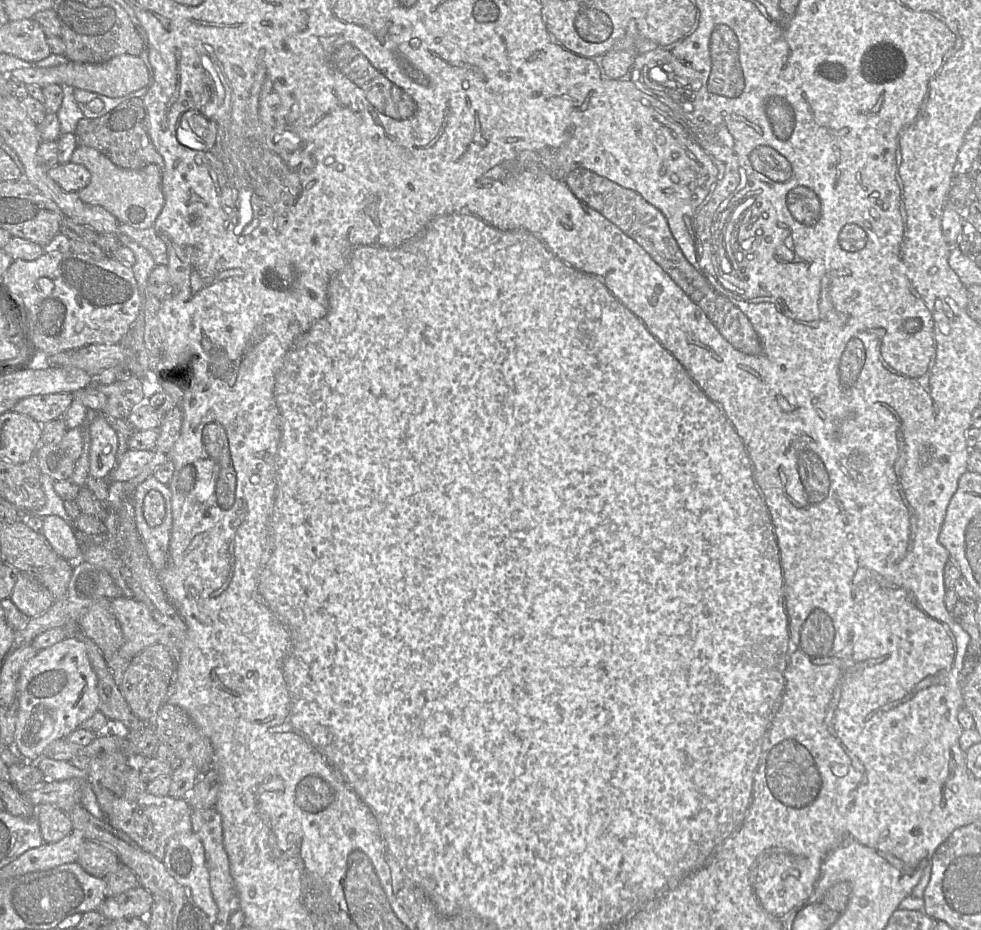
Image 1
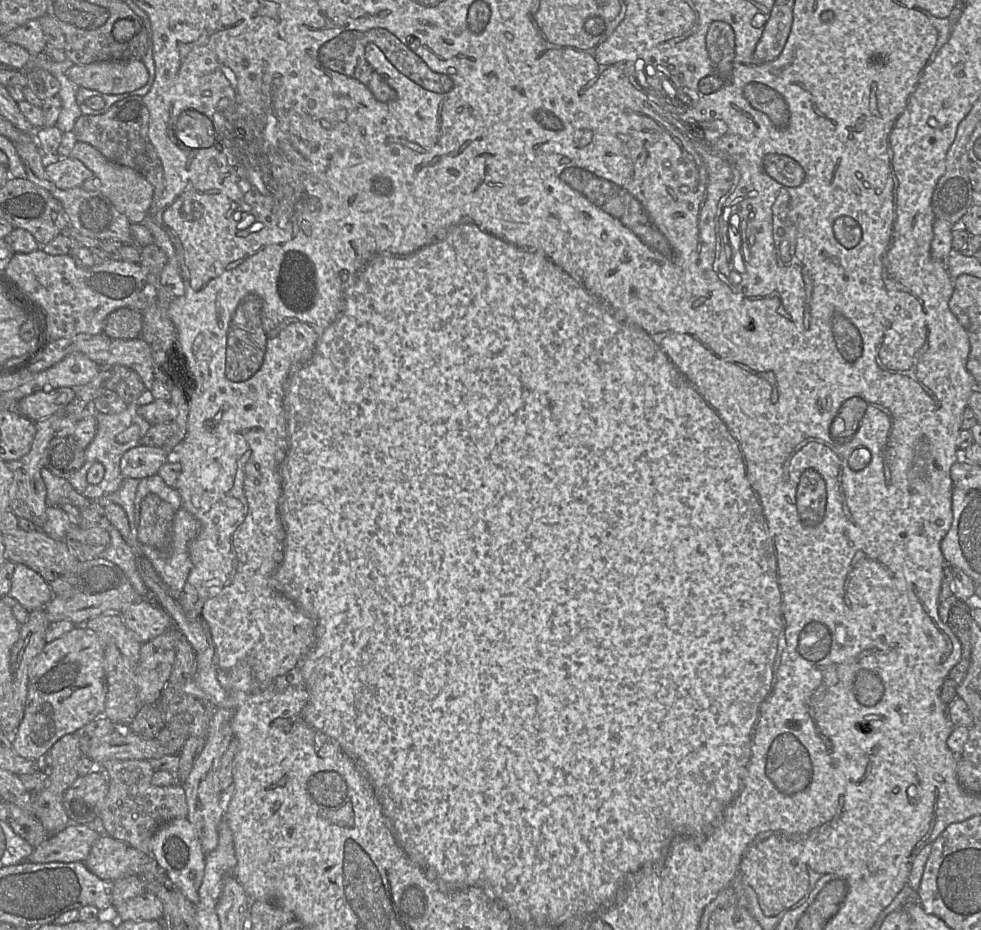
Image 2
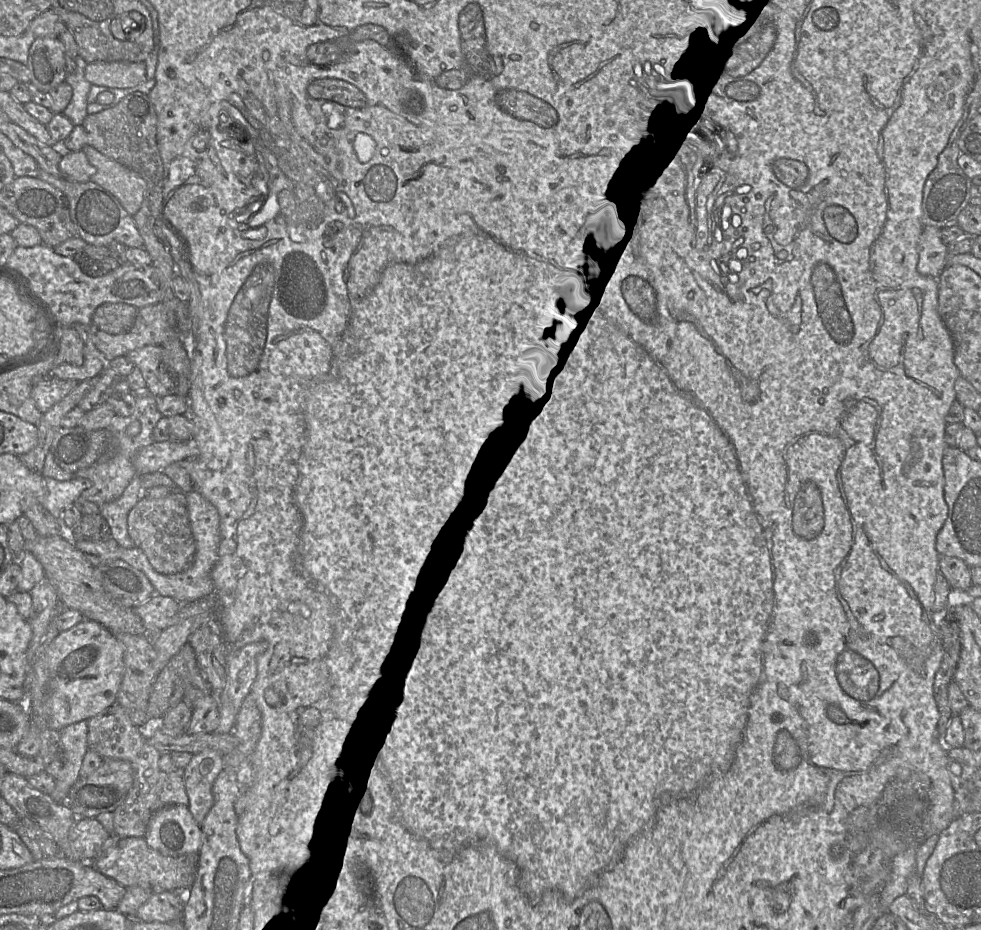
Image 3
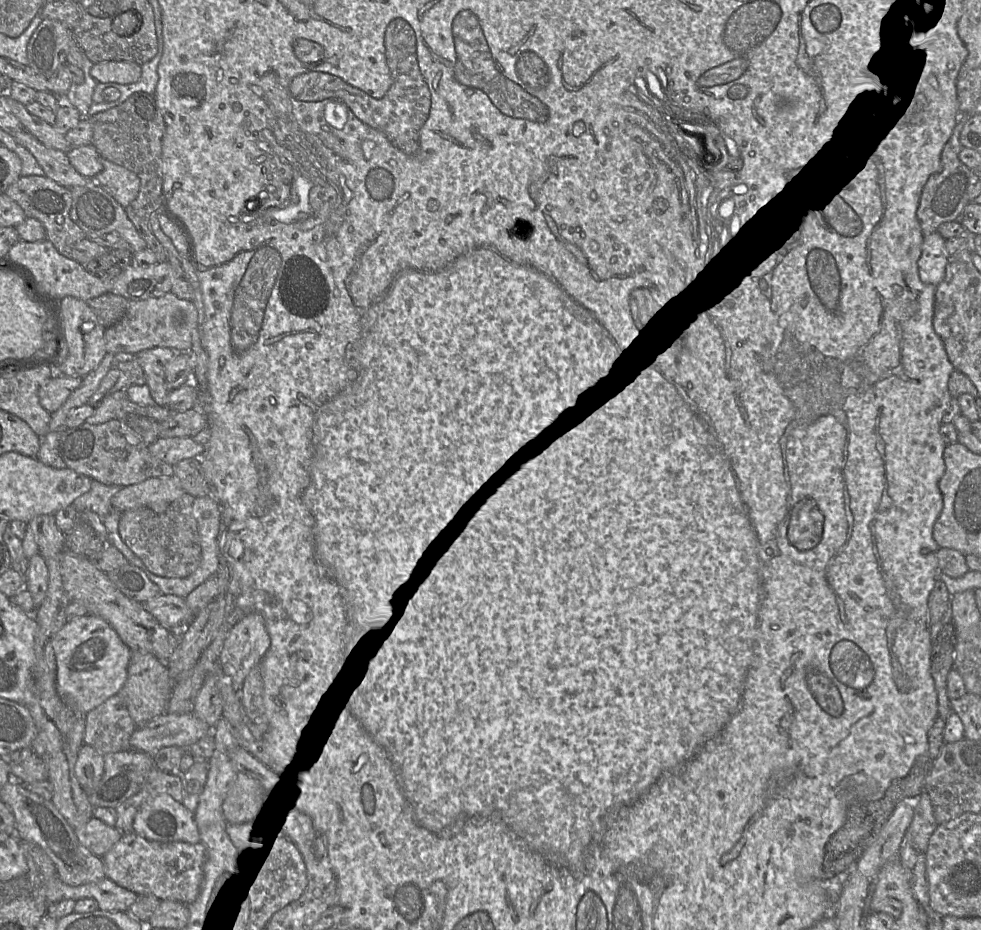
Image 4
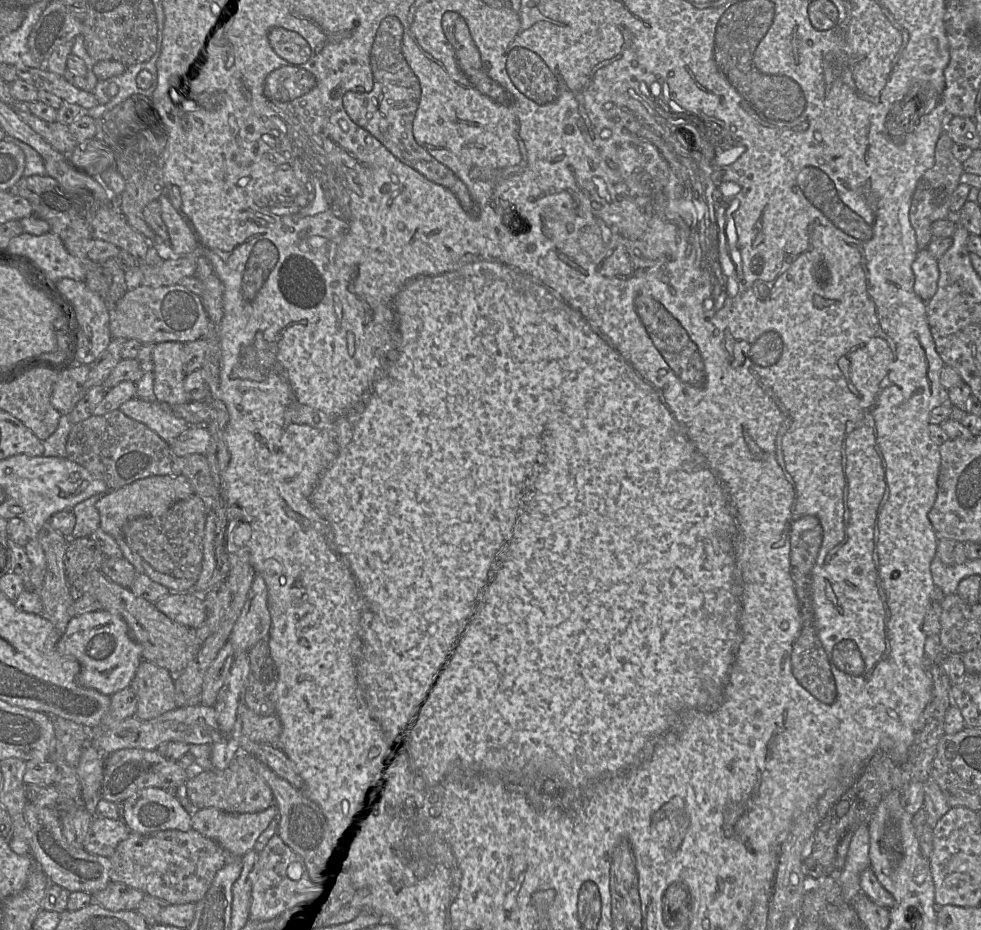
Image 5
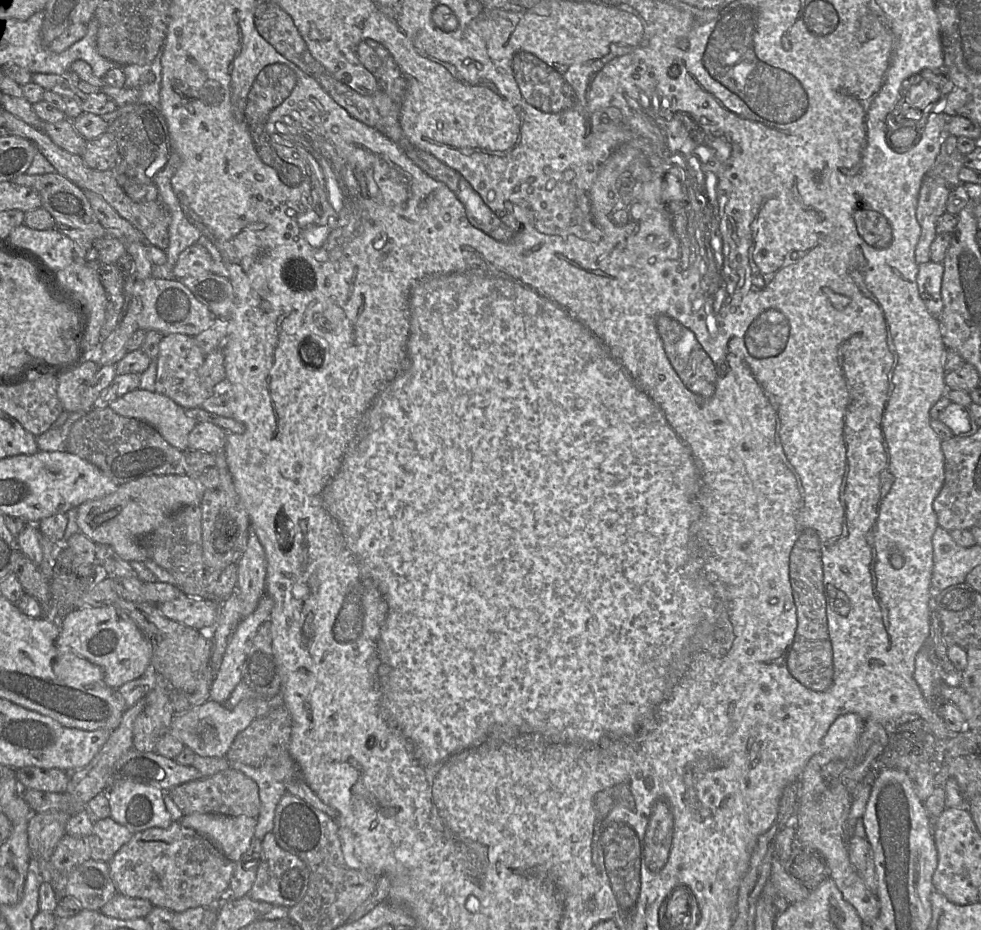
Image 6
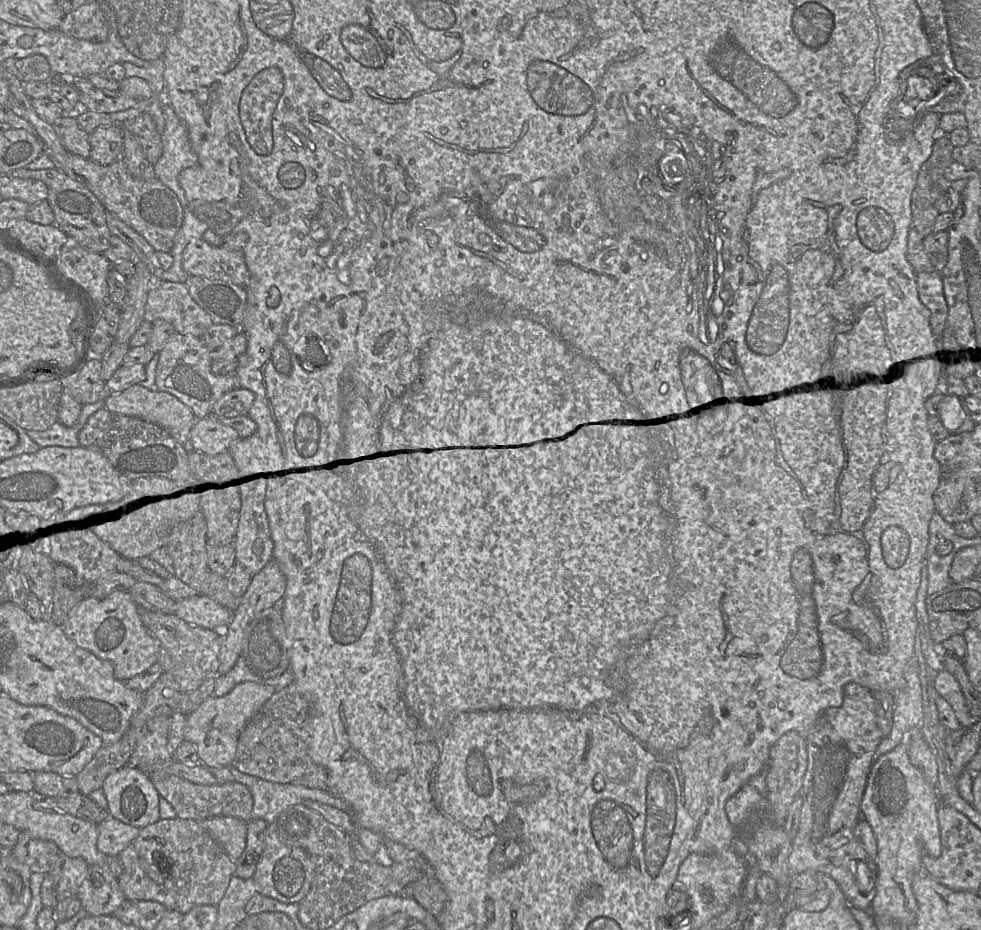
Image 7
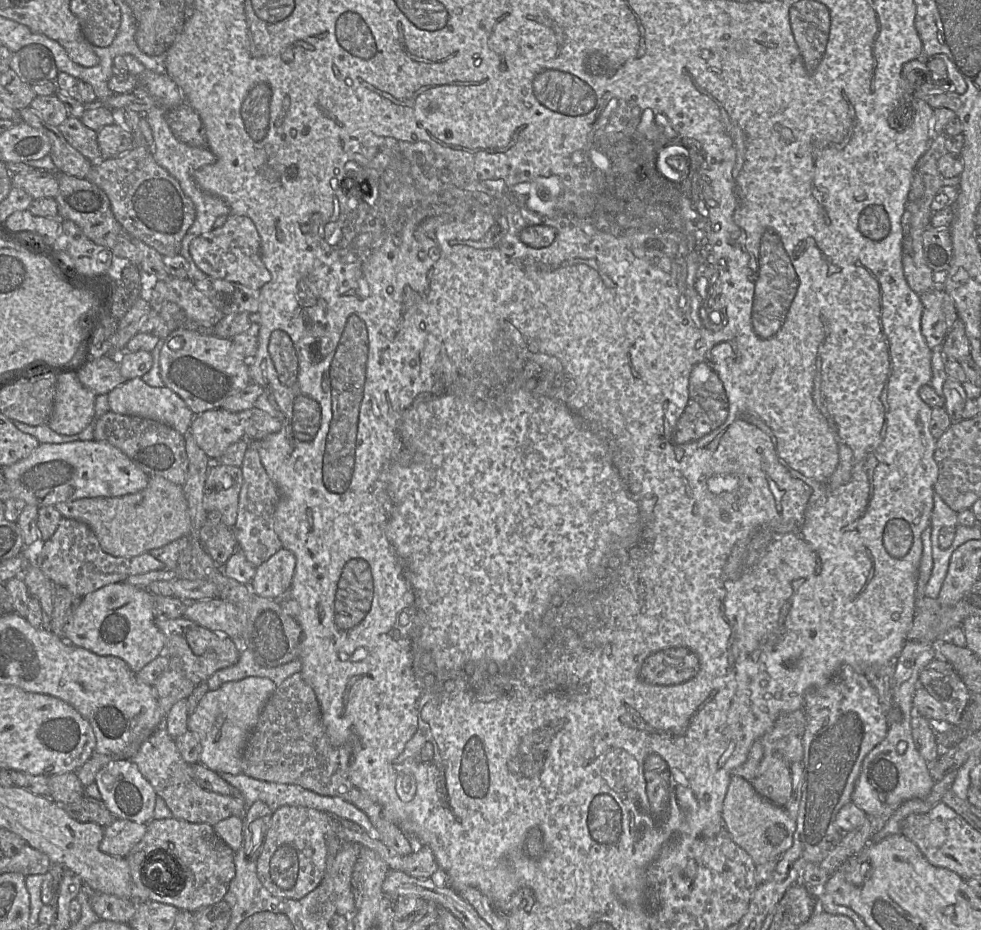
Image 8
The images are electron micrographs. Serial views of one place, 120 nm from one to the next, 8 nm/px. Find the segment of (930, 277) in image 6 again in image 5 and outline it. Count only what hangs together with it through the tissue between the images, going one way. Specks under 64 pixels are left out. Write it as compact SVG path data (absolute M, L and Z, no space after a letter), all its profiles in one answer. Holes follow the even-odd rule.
M927 248L919 250L912 264L915 275L914 290L925 302L929 302L938 289L938 259Z

